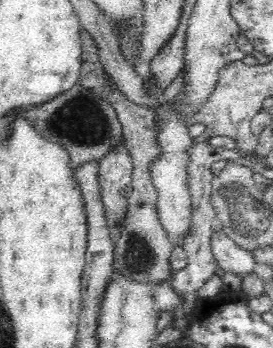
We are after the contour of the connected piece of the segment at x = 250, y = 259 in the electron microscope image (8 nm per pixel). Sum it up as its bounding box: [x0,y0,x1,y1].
[211,222,257,279]

